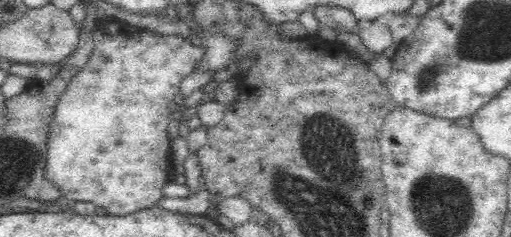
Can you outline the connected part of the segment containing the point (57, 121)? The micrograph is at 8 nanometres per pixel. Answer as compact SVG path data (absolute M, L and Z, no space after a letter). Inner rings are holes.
M114 19L98 23L92 30L91 36L93 37L93 48L89 60L82 67L82 71L72 77L72 81L70 81L66 91L60 95L58 103L56 103L54 117L50 121L48 137L46 137L46 140L48 140L48 153L44 172L46 172L46 178L60 188L60 192L62 192L61 199L64 201L68 200L70 203L77 201L92 202L94 205L106 209L109 215L126 216L138 210L156 206L158 201L165 198L162 192L164 186L168 185L168 183L173 183L177 176L174 173L174 166L172 166L172 148L170 142L168 142L169 121L171 120L175 95L179 92L181 82L184 77L188 77L198 67L199 61L203 58L205 48L193 45L182 36L161 34Z

